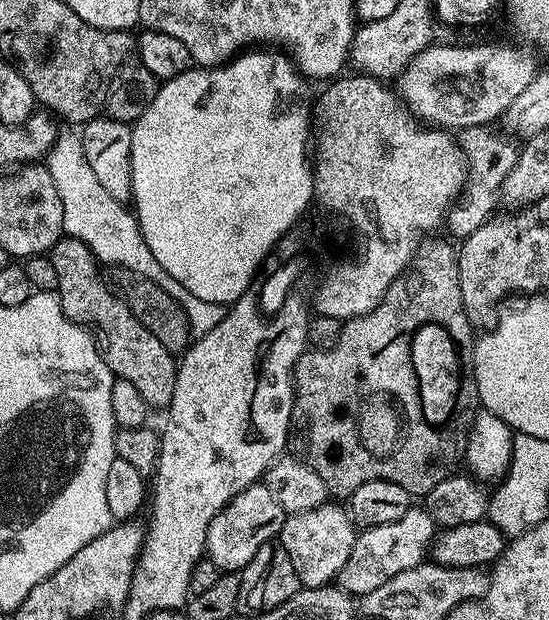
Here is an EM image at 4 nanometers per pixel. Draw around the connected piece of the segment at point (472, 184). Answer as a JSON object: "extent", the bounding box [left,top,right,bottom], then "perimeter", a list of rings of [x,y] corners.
{"extent":[447,124,519,238],"perimeter":[[[480,124],[479,126],[467,126],[456,133],[455,139],[465,154],[467,171],[465,173],[465,187],[461,189],[459,202],[454,203],[447,213],[447,228],[464,238],[475,234],[479,226],[483,226],[494,215],[498,207],[503,180],[507,174],[511,174],[511,166],[515,166],[519,155],[518,145],[504,131],[496,127]]]}

